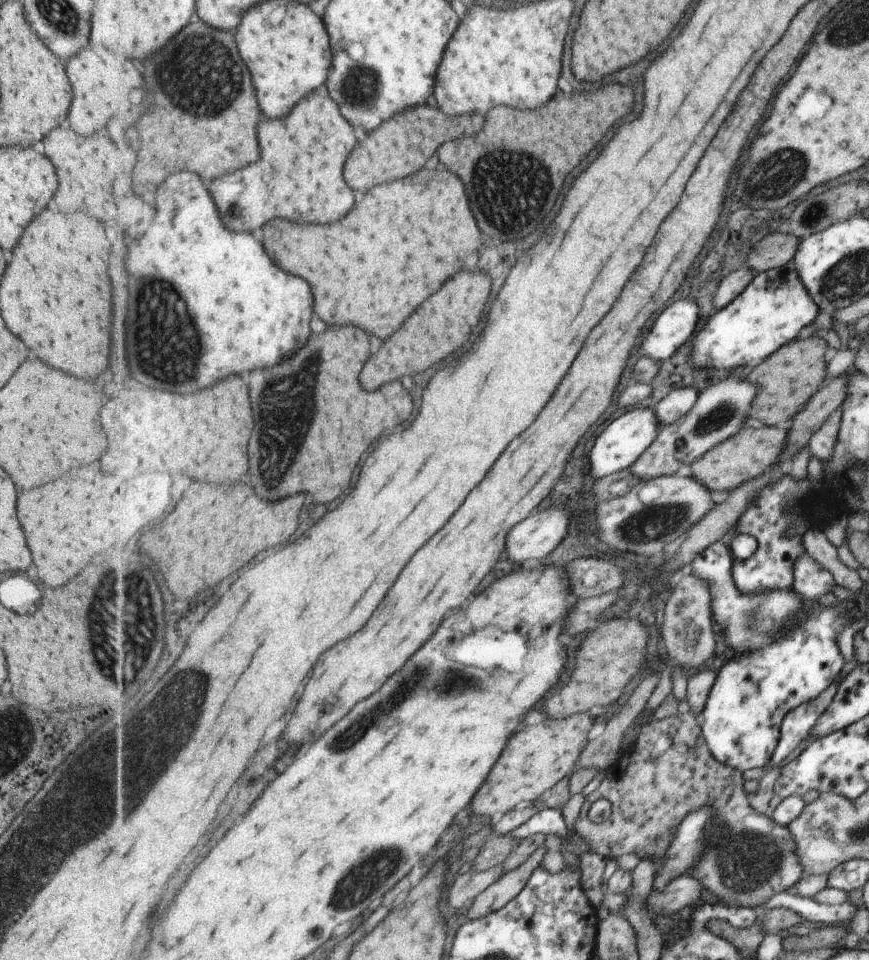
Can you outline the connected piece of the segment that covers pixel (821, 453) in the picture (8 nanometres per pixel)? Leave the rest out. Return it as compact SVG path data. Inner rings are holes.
M838 410L831 412L829 418L825 420L818 431L815 431L813 438L809 440L807 448L811 456L817 458L824 467L826 462L833 455L833 448L837 442L837 436L841 424L842 412Z

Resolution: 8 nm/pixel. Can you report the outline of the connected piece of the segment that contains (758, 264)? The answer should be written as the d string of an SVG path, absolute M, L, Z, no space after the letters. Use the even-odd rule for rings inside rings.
M773 231L754 246L749 253L747 266L756 274L783 267L793 259L800 241L791 233Z

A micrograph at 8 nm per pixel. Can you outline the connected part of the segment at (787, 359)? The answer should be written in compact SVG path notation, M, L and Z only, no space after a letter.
M805 335L785 343L765 362L745 373L747 380L760 384L761 388L767 388L773 384L775 384L775 388L779 388L779 404L775 404L775 408L767 408L765 418L761 418L765 425L775 426L779 424L779 422L771 422L771 410L777 410L777 412L789 412L791 408L797 410L819 388L819 384L825 376L825 362L823 362L825 348L828 346L823 342L823 339Z

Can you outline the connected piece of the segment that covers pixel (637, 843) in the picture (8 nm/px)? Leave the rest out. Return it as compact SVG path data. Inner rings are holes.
M687 709L675 716L667 717L661 720L651 720L645 723L641 728L641 732L638 734L637 739L632 744L632 746L625 751L622 756L617 760L616 765L612 766L605 776L605 779L592 793L589 793L585 797L585 801L581 806L581 811L575 822L575 830L579 836L583 837L586 841L590 842L590 847L592 848L589 852L595 852L601 855L605 860L607 859L618 859L619 856L623 854L636 854L640 860L645 858L653 859L654 864L657 866L657 870L662 866L666 856L668 855L669 849L673 844L674 839L677 836L679 825L689 816L691 813L703 809L704 807L712 807L716 813L714 814L714 819L710 824L709 832L707 832L706 840L706 854L702 856L702 859L694 866L690 868L688 874L683 874L691 877L695 877L700 880L708 890L712 892L716 899L719 899L719 904L725 904L727 906L733 906L734 902L739 903L739 906L743 907L753 907L760 904L764 907L764 903L773 898L775 894L779 894L781 891L790 891L795 883L798 882L804 875L804 870L802 864L799 862L797 852L795 850L795 843L792 839L791 833L788 831L787 827L780 825L771 815L759 814L748 800L749 794L745 794L745 788L743 788L745 780L743 780L743 773L736 768L719 762L714 754L710 751L708 747L706 738L702 731L701 719L695 714L689 712ZM599 798L605 798L609 800L612 804L612 813L607 821L603 823L593 823L589 820L589 808L599 800Z

